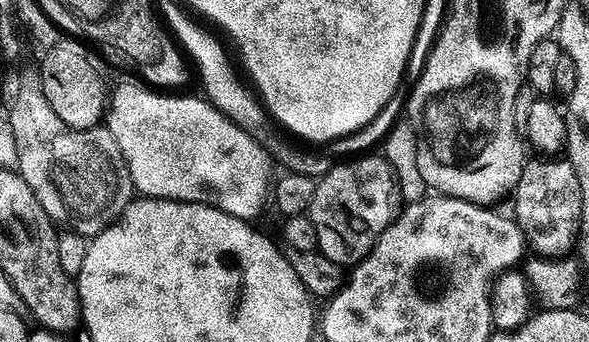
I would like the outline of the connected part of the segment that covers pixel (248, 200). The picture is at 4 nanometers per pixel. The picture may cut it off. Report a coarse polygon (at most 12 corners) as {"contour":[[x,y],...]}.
{"contour":[[111,90],[135,192],[253,220],[270,159],[205,98]]}

